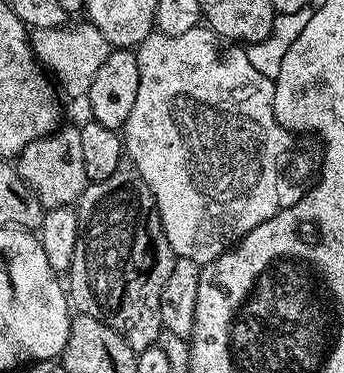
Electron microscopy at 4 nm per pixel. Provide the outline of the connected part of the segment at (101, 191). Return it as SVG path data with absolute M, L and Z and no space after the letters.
M128 160L122 161L121 166L115 168L115 172L111 172L111 176L107 176L107 180L90 182L86 186L85 191L81 194L80 202L76 203L75 209L77 211L77 219L79 220L79 232L77 233L77 243L75 244L75 256L71 260L71 268L67 271L67 297L72 309L77 314L95 316L95 320L99 320L103 324L115 328L115 332L119 332L119 336L123 336L123 340L127 340L127 344L131 344L131 348L135 351L140 352L158 345L162 341L161 334L163 335L161 324L163 288L167 288L167 279L171 277L171 268L175 261L175 255L171 244L167 244L167 236L163 232L163 224L157 211L155 196L151 192L151 188L147 188L147 180L143 180L143 176L134 168L132 162Z

